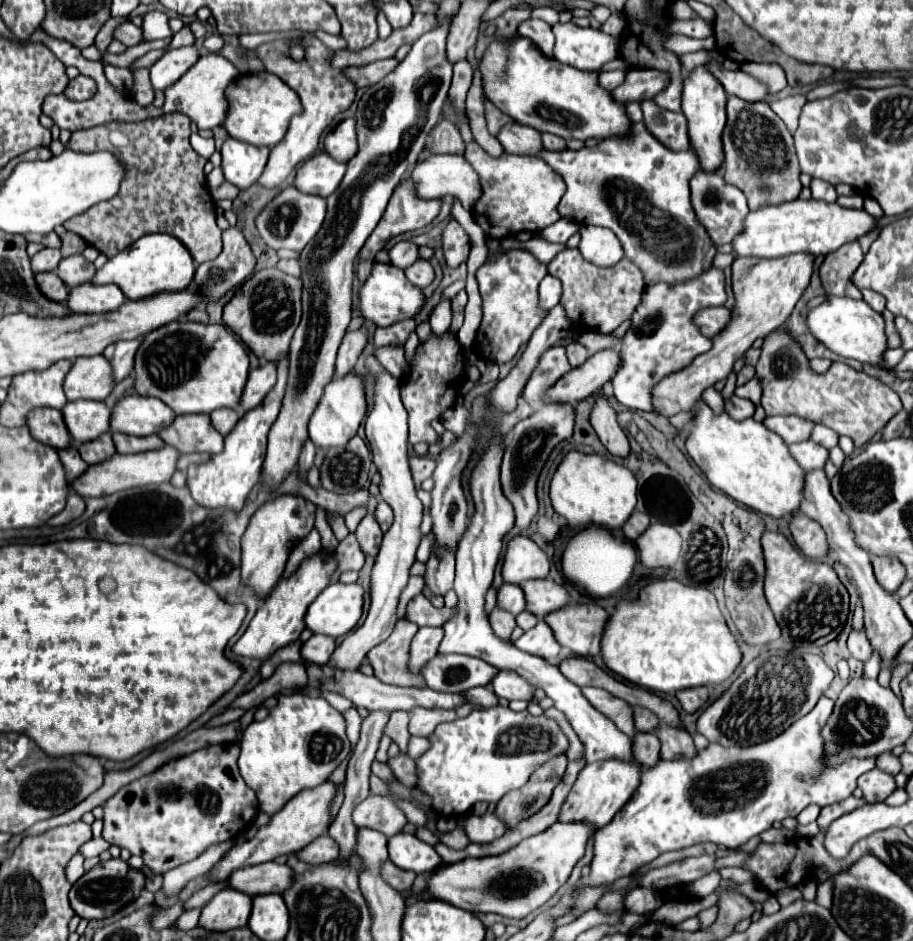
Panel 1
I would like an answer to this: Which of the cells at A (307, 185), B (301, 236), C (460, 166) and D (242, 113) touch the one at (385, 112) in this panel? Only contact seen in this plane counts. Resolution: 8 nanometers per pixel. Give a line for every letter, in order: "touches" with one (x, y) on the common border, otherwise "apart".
A: touches (340, 182)
B: touches (319, 228)
C: touches (413, 166)
D: apart

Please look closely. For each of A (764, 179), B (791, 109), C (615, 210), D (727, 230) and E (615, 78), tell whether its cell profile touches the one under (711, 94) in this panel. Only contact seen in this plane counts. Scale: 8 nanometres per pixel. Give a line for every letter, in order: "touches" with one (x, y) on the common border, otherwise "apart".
A: touches (722, 132)
B: apart
C: touches (696, 156)
D: touches (709, 171)
E: apart

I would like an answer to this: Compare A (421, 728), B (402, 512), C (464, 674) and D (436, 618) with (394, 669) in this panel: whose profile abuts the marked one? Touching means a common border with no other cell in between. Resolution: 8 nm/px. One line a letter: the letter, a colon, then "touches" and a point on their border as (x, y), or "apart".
A: apart
B: touches (381, 642)
C: touches (424, 678)
D: touches (412, 621)

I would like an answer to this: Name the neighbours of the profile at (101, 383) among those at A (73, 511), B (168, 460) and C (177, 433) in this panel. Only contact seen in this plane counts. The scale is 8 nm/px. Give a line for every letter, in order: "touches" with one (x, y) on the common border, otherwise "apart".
A: apart
B: apart
C: apart

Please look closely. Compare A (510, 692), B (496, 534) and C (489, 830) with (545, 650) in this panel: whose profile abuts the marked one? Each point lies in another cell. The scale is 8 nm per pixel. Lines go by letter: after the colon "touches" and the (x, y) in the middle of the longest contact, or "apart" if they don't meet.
A: apart
B: touches (533, 655)
C: apart

